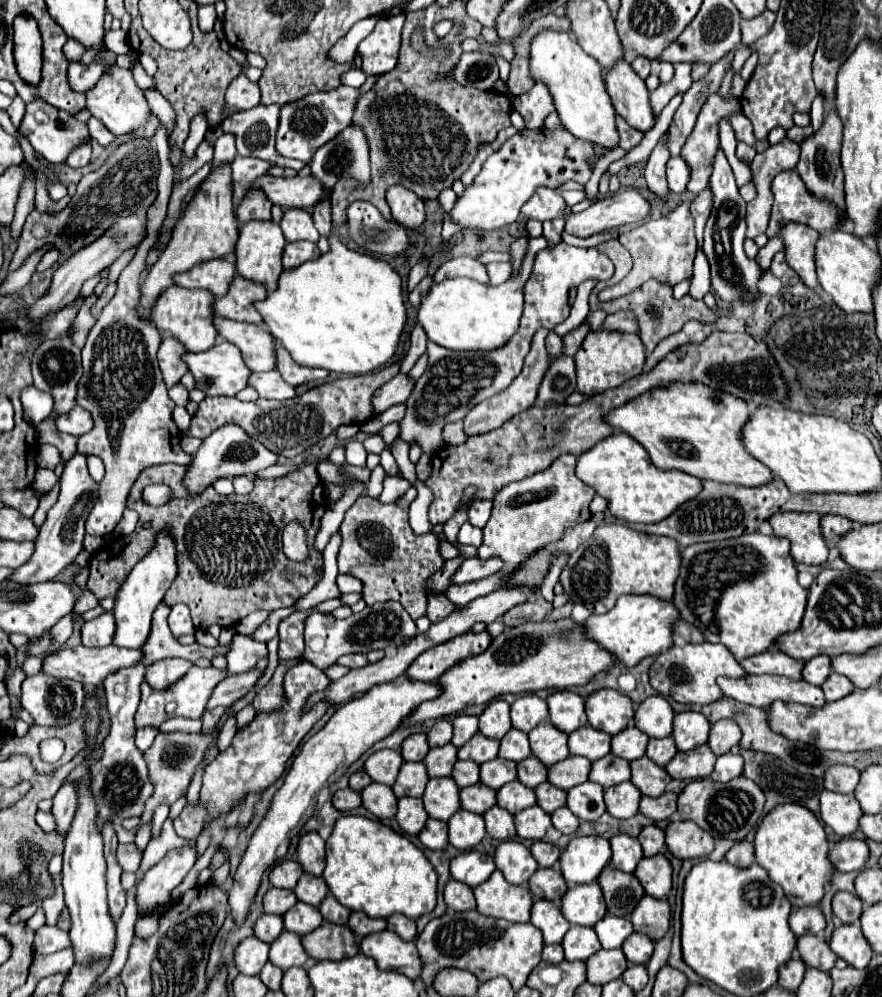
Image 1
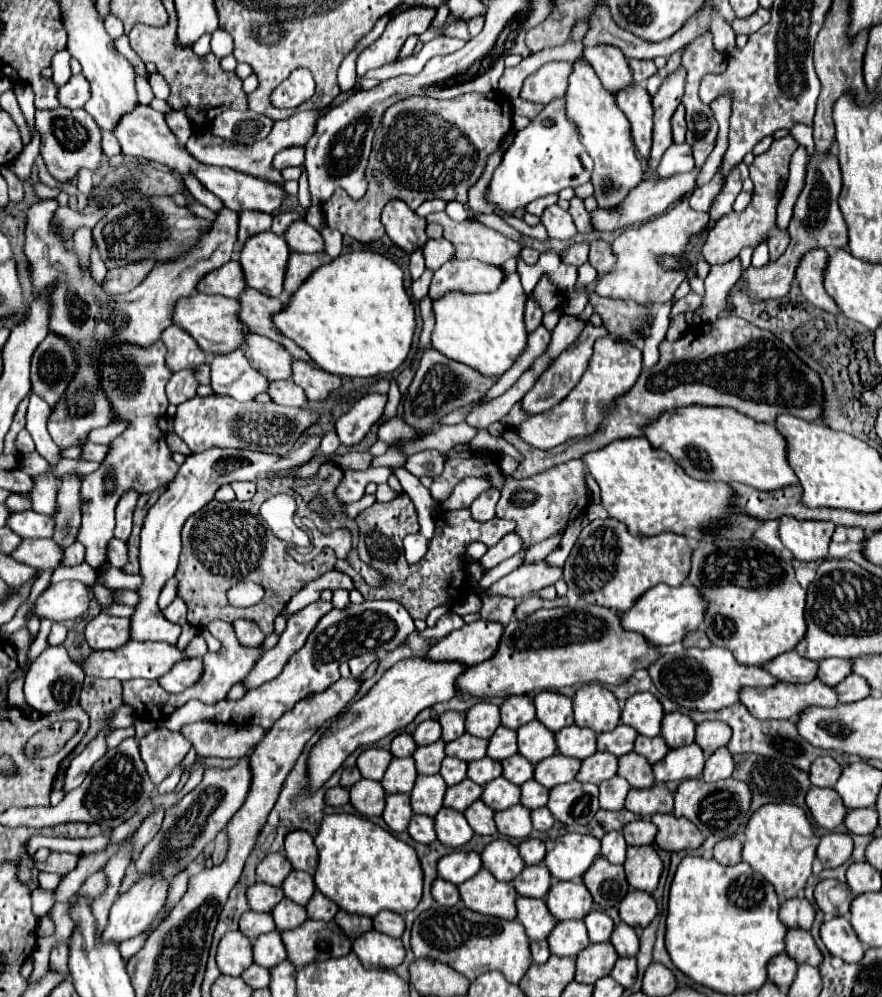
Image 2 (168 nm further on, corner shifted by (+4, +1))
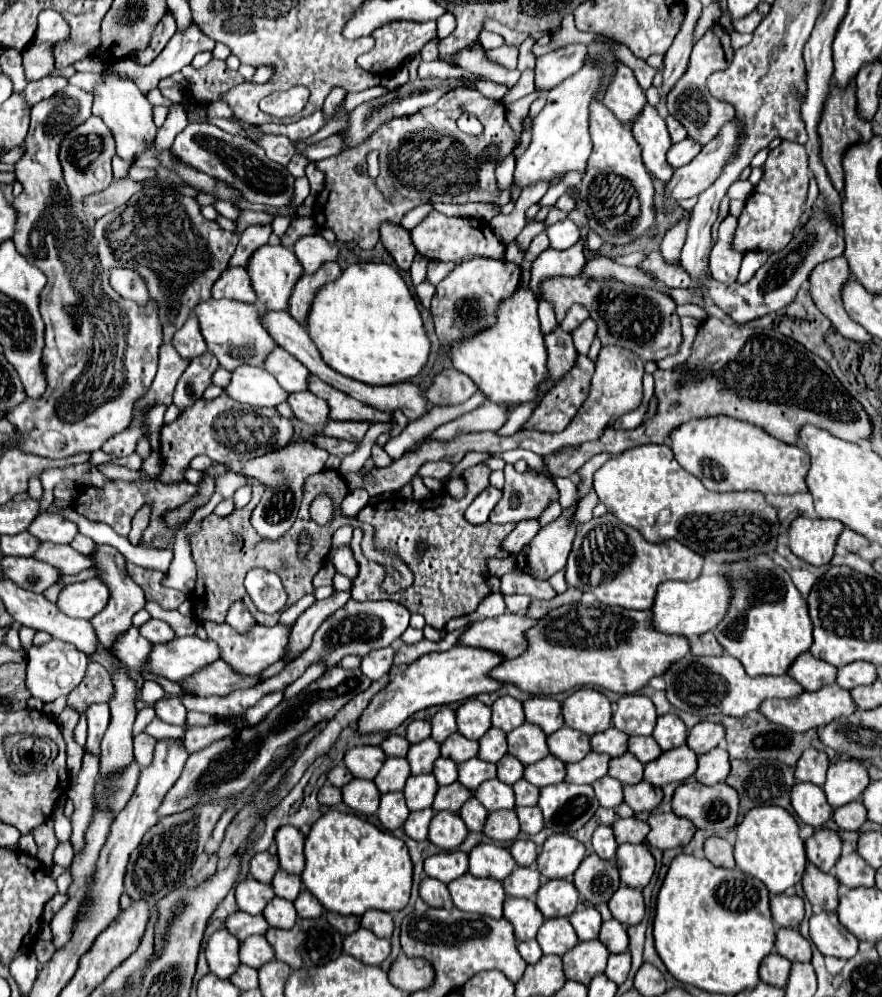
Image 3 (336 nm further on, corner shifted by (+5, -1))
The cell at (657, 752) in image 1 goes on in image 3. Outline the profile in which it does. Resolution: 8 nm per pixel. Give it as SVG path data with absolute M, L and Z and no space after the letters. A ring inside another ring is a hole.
M632 736L632 738L628 740L628 750L630 750L642 764L652 762L652 760L656 760L656 758L662 754L658 742L656 742L652 736L646 736L646 738L644 738L644 736Z

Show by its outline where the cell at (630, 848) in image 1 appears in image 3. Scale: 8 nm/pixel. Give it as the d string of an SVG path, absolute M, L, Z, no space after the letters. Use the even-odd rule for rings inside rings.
M598 826L594 836L592 836L592 846L594 846L594 852L604 858L604 860L612 860L616 850L618 850L618 844L614 840L614 832L610 826Z

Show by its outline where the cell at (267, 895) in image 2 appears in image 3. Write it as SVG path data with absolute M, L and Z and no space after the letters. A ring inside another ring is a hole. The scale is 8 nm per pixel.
M254 878L242 880L236 886L236 902L238 908L248 912L248 914L262 914L264 906L274 898L276 894L272 892L270 884L262 884Z

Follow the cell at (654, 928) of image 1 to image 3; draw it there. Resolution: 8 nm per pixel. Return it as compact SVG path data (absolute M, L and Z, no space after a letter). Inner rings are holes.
M620 886L616 890L616 894L610 898L608 906L610 906L612 916L624 926L640 924L644 914L646 914L642 890L634 890L628 886Z

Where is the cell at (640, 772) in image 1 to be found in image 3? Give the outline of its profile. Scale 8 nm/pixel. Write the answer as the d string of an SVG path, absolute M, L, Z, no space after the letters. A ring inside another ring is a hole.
M624 754L620 758L610 760L610 776L620 780L622 784L638 784L644 780L642 762L634 754Z

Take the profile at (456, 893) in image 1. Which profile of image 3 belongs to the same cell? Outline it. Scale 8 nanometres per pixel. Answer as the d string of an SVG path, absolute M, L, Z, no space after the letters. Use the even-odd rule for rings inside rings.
M424 878L422 884L420 884L420 898L432 906L432 908L452 908L452 898L448 894L448 888L444 882L438 882L434 878Z

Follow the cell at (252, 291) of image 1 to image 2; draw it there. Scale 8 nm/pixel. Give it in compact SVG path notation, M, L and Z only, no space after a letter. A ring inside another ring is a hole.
M247 288L241 294L239 302L241 302L239 318L245 322L247 328L251 328L251 332L261 334L261 336L267 336L267 338L279 342L281 346L285 346L291 352L293 358L303 360L309 366L315 366L317 368L317 364L309 358L309 354L303 348L299 348L293 340L285 338L279 332L279 328L273 324L273 316L285 308L279 298L271 298L271 296L265 296L265 294L261 294L261 292L253 290L253 288Z

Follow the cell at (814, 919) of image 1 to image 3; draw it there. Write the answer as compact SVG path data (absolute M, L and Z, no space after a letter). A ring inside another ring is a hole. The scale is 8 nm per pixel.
M778 894L770 898L770 910L778 928L798 928L804 918L804 900L796 894Z

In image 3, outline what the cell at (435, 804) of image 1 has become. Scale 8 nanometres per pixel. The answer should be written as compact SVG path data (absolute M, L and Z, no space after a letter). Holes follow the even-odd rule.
M420 774L420 776L410 776L404 788L406 804L410 810L424 810L430 808L434 802L438 790L438 782L434 774Z

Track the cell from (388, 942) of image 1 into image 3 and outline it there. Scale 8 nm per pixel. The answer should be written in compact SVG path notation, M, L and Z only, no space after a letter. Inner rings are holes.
M360 928L350 936L346 936L344 952L368 966L380 966L390 956L392 948L390 948L390 940L378 938L370 930Z

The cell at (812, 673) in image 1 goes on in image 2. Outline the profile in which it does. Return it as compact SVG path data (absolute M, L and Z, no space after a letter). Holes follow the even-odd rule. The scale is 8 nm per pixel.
M829 658L821 662L821 672L817 674L819 680L825 680L825 684L839 684L849 674L853 674L853 662L841 660L841 658Z

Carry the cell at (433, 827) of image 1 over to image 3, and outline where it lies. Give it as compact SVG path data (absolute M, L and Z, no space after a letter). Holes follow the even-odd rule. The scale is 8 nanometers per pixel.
M420 810L420 812L410 812L406 824L404 824L404 832L412 838L412 840L426 840L428 838L428 828L430 828L430 820L434 816L434 810Z

